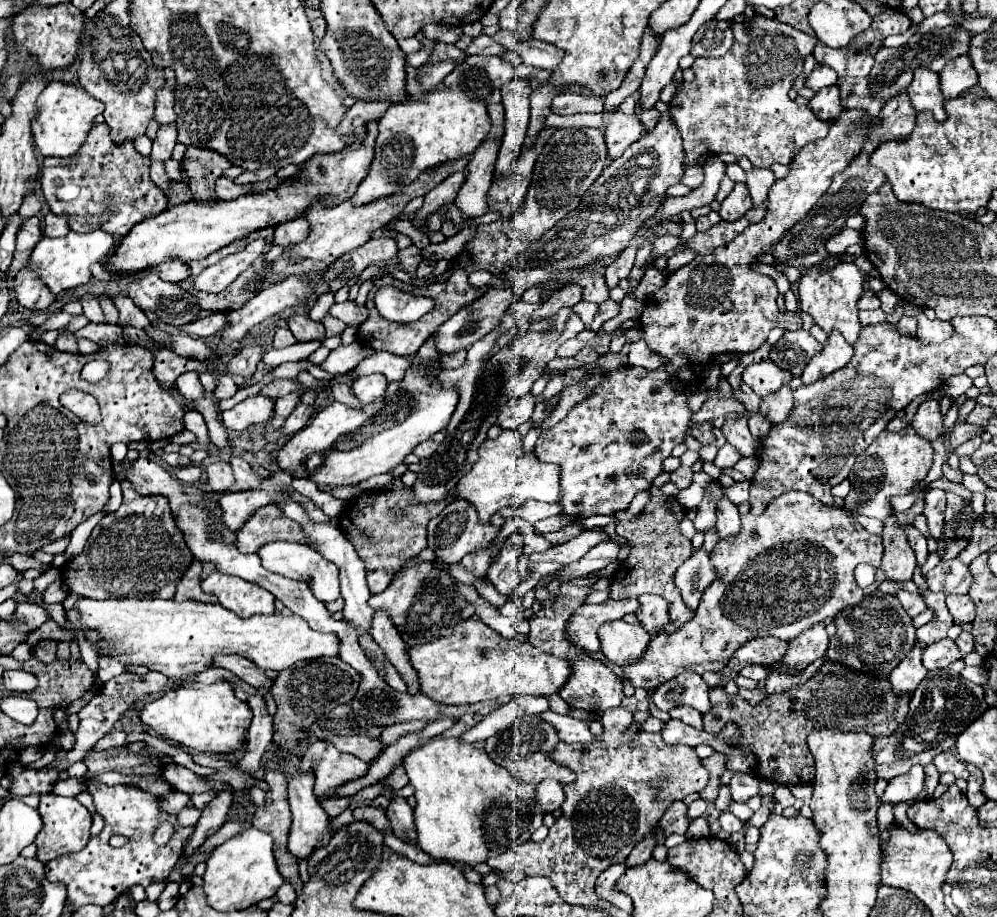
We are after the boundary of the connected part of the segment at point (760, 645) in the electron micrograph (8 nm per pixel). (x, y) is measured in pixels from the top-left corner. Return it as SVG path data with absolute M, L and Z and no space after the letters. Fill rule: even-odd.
M754 637L746 641L728 661L728 667L734 671L740 671L744 665L780 665L780 657L788 651L788 643L776 637Z

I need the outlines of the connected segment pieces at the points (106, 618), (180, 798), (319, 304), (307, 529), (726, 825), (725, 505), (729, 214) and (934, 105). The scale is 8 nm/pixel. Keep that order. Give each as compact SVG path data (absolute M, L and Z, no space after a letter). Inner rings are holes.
M78 599L76 609L82 615L82 631L96 629L100 631L100 645L98 653L108 651L112 657L120 659L122 663L130 665L146 665L150 671L160 671L166 677L182 679L188 677L190 673L200 673L210 667L212 655L230 655L238 653L242 657L248 657L252 663L256 663L260 669L274 669L282 671L286 667L292 667L296 661L302 659L318 659L318 657L336 657L340 653L340 639L334 633L320 633L308 627L308 623L302 617L290 615L284 617L280 613L272 615L252 615L248 619L238 617L236 613L224 609L222 605L206 605L198 601L164 601L164 599L106 599L106 601L96 601L96 599ZM110 643L116 643L112 647Z
M172 791L168 793L166 797L160 799L160 807L166 811L166 813L174 813L178 815L186 805L188 805L190 797L186 793L180 793L180 791Z
M324 293L324 295L320 295L318 301L314 303L314 307L310 309L310 317L322 321L322 319L328 315L328 309L330 309L332 303L334 303L334 295L332 295L332 293Z
M308 521L308 523L300 523L302 527L302 533L308 541L308 545L312 549L316 549L322 557L326 557L328 561L336 563L338 569L340 569L340 589L342 589L342 597L346 601L342 613L344 613L344 619L348 623L354 623L354 625L362 625L366 629L370 629L370 619L372 619L372 607L368 605L368 599L370 599L370 591L368 591L368 585L366 585L366 571L364 571L364 561L360 559L360 555L356 553L356 549L352 549L352 543L340 533L340 529L328 521L328 523L316 523L316 521Z
M726 811L726 813L722 813L718 821L720 821L722 829L724 829L724 831L728 831L728 833L734 833L734 831L740 831L740 829L744 827L744 823L742 823L742 821L738 819L738 817L734 817L732 813L728 813L728 811Z
M724 495L720 499L720 505L716 505L716 527L718 527L718 537L732 537L740 531L740 513L738 507L728 501L728 497Z
M736 183L732 193L722 201L720 217L724 221L736 221L740 219L748 209L752 207L752 199L748 197L748 187L744 183Z
M916 69L914 71L914 79L906 89L912 107L922 113L922 111L930 111L934 115L936 121L944 121L946 113L944 113L944 97L938 85L938 75L930 69Z

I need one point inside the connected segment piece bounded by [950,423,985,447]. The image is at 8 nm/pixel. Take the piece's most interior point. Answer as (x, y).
(962, 432)

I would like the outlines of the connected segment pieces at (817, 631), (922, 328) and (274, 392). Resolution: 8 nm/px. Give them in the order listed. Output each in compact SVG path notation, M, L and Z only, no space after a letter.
M826 623L814 625L810 631L802 633L798 639L798 645L790 645L790 667L794 669L804 669L818 657L822 657L828 649L828 633L826 633Z
M920 309L920 313L916 315L916 321L918 321L918 331L916 331L916 337L920 341L924 341L926 345L928 343L940 343L940 341L946 341L950 335L952 335L952 325L948 321L940 321L940 319L934 319L930 321L924 311Z
M274 379L262 389L262 393L272 399L278 399L278 397L284 397L284 395L296 391L296 387L298 387L296 379Z

